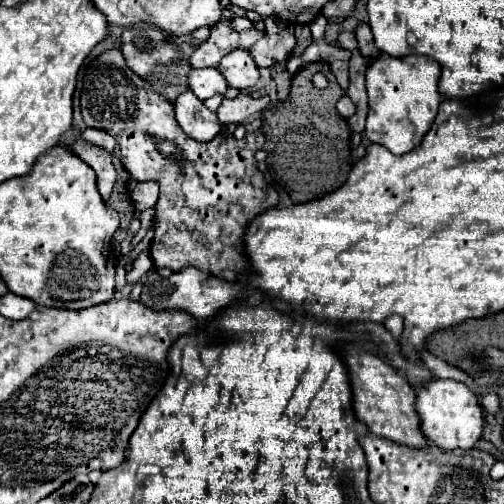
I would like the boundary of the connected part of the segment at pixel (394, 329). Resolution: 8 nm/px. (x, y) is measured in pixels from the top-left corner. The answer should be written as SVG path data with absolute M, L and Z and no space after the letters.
M398 315L388 317L384 322L385 328L394 336L396 340L400 339L404 331L404 324L402 318Z

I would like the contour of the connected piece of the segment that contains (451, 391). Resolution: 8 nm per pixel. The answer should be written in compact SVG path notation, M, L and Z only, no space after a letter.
M434 378L430 384L422 384L416 392L416 412L422 422L422 430L426 438L444 448L444 450L470 450L482 436L484 428L484 408L478 402L478 396L464 384L456 380Z

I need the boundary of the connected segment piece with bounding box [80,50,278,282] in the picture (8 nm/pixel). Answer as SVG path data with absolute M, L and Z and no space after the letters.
M108 50L108 52L100 54L98 58L92 58L92 60L88 60L88 62L84 64L84 68L82 68L82 94L80 94L80 104L82 104L82 116L84 116L86 126L98 128L98 130L114 136L114 140L116 140L118 146L120 146L120 160L122 160L124 168L126 168L132 176L136 176L138 182L154 180L154 182L160 184L160 198L158 198L158 202L156 202L156 206L154 206L154 210L156 210L156 212L154 212L154 238L152 238L152 244L150 244L150 256L152 256L152 260L154 260L154 266L156 266L156 268L168 266L172 272L178 272L178 270L182 270L182 268L186 268L186 266L194 266L194 268L204 270L204 272L208 272L208 274L212 274L212 276L216 276L216 278L234 282L234 280L236 280L236 274L234 274L234 272L246 270L246 260L244 260L244 254L242 254L242 234L244 234L246 226L258 216L258 212L264 212L264 210L268 210L268 208L272 208L272 206L278 204L278 192L264 180L264 174L258 170L256 158L254 158L254 152L256 152L256 150L252 148L252 144L258 144L256 138L258 138L262 132L258 130L258 132L254 132L254 134L250 134L250 136L244 136L242 140L236 140L234 136L224 136L224 134L220 132L218 136L214 136L214 138L208 140L208 142L198 142L198 140L186 136L186 134L182 132L182 128L178 126L178 122L176 122L174 104L172 104L166 96L158 94L148 80L144 80L144 78L140 78L138 74L134 74L134 72L126 66L126 60L124 60L124 56L122 56L120 50Z

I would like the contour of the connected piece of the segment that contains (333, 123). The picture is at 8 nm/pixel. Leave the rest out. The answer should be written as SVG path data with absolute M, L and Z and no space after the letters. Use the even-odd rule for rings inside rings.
M310 62L294 74L288 100L270 106L262 114L266 120L262 126L266 136L264 150L268 152L266 162L270 172L276 176L276 182L284 186L296 204L334 192L350 172L350 128L346 118L342 118L334 108L338 98L344 94L346 92L336 82L328 62ZM316 72L322 72L328 78L328 86L324 90L318 90L312 84L312 76Z

